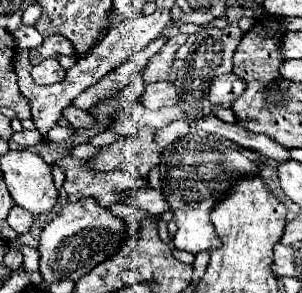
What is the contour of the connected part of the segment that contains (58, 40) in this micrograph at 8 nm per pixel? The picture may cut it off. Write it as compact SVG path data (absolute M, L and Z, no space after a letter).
M47 36L41 44L41 48L35 48L31 50L31 64L39 64L43 58L55 58L59 54L65 54L65 56L73 56L73 44L65 38L65 36Z

